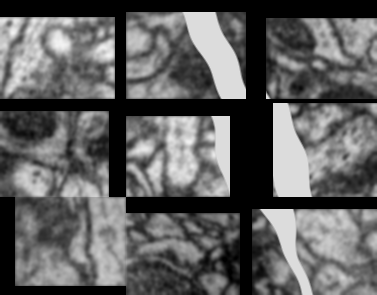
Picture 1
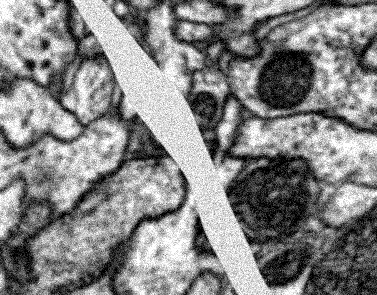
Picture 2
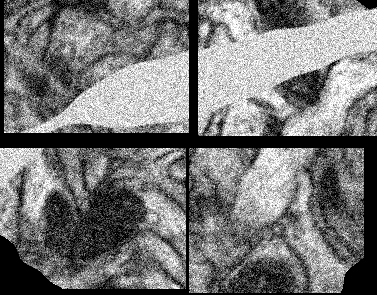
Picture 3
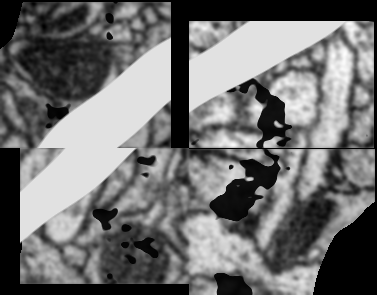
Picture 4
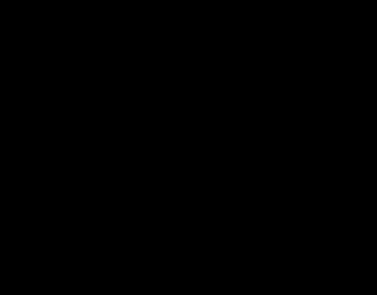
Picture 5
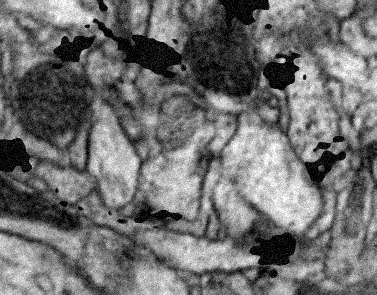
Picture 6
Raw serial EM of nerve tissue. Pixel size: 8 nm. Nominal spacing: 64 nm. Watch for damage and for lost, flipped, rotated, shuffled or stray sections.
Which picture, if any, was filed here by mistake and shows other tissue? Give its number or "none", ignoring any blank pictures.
2

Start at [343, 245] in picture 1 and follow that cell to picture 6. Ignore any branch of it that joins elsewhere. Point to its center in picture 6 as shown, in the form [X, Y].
[260, 157]

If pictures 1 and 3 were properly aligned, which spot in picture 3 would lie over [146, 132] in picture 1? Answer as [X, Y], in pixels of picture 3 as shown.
[164, 180]

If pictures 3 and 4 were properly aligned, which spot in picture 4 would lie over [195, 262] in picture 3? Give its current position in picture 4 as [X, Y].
[141, 193]

